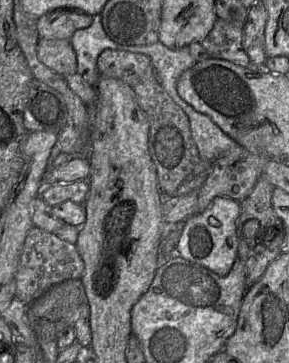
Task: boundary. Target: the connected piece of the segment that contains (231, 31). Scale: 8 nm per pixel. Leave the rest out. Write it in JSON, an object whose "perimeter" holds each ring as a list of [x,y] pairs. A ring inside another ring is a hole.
{"perimeter":[[[217,18],[212,30],[200,43],[210,58],[248,67],[250,60],[242,46],[243,28]]]}

